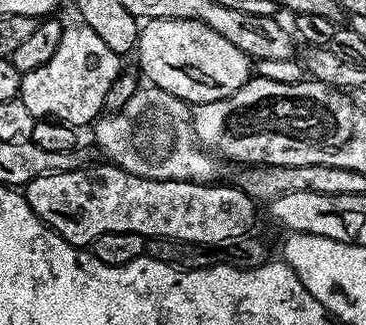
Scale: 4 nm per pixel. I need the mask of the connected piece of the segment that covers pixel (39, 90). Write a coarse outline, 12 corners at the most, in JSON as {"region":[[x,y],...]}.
{"region":[[83,23],[24,74],[30,115],[91,126],[122,57]]}

